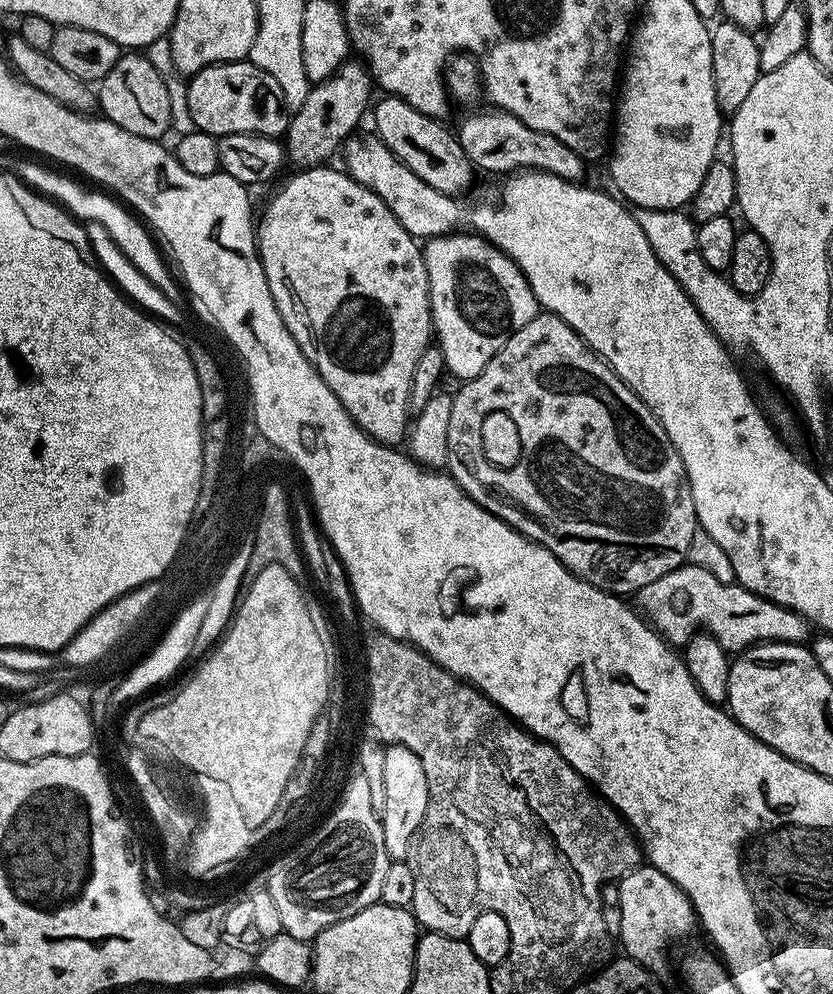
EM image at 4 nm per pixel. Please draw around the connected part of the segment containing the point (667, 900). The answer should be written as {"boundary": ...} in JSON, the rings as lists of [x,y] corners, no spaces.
{"boundary":[[[641,866],[627,872],[618,881],[622,930],[618,944],[625,948],[627,959],[636,961],[644,969],[659,974],[667,966],[668,940],[680,940],[697,927],[696,912],[690,898],[658,868]]]}

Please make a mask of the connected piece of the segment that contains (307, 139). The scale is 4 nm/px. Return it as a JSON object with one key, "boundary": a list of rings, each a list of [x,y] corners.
{"boundary":[[[349,59],[325,80],[313,83],[306,94],[306,102],[302,102],[298,111],[291,113],[286,133],[286,156],[291,163],[293,160],[297,164],[297,169],[315,168],[331,161],[328,159],[343,149],[344,141],[353,135],[360,119],[363,116],[365,119],[373,99],[374,81],[367,67],[356,60]]]}

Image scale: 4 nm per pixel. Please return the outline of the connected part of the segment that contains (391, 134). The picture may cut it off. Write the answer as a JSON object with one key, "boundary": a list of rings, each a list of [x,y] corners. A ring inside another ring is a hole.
{"boundary":[[[387,94],[381,97],[371,109],[370,120],[372,116],[376,123],[375,135],[392,151],[394,158],[414,170],[414,174],[418,174],[418,178],[422,178],[426,186],[434,186],[434,190],[442,190],[448,196],[467,193],[464,191],[472,184],[474,165],[462,150],[457,133],[453,129],[451,132],[437,117],[414,110],[414,106],[410,106],[402,98]]]}

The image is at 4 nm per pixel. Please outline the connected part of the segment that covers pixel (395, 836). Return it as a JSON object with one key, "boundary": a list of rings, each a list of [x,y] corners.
{"boundary":[[[389,744],[384,749],[386,763],[384,764],[382,786],[386,786],[386,806],[379,812],[380,825],[384,828],[384,841],[389,861],[403,860],[410,850],[412,837],[416,835],[418,826],[426,814],[428,805],[428,787],[426,786],[426,770],[422,770],[422,762],[412,750],[406,750],[401,744]]]}

